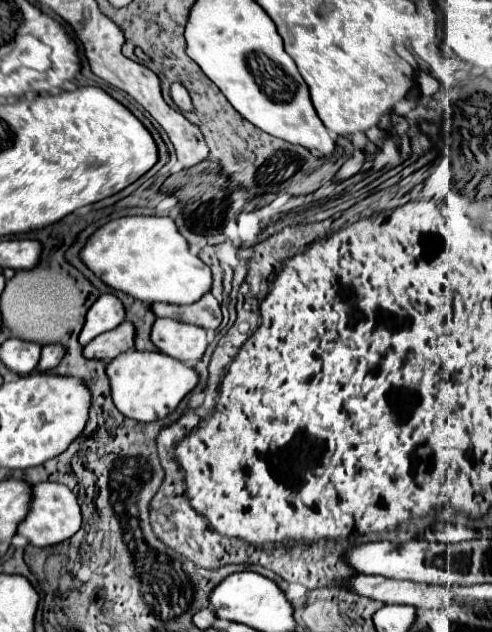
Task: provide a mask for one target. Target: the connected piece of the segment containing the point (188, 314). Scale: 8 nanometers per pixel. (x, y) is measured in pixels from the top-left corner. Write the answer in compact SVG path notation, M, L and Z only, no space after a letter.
M212 293L204 295L198 303L192 305L168 305L168 303L154 303L152 311L156 317L170 317L170 319L180 319L184 323L192 323L204 329L218 329L222 323L222 311L220 303L214 299Z

